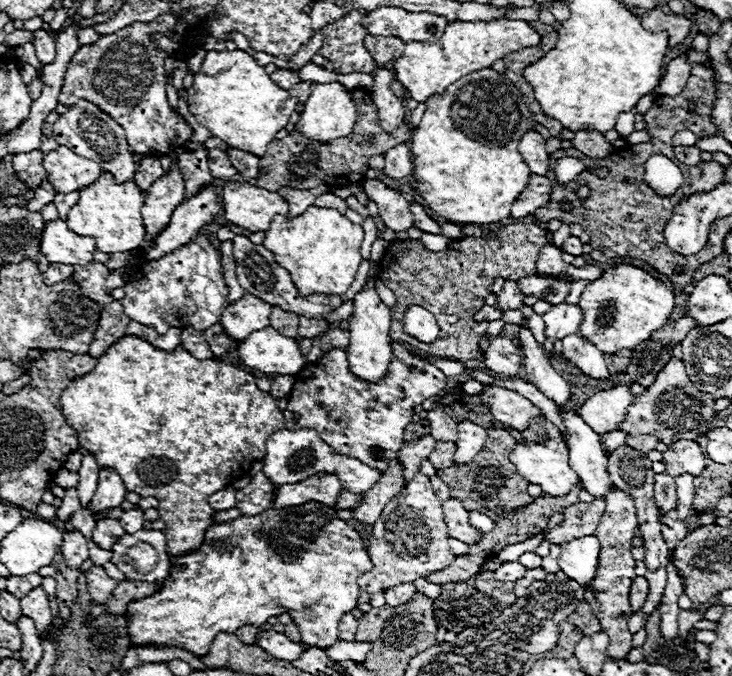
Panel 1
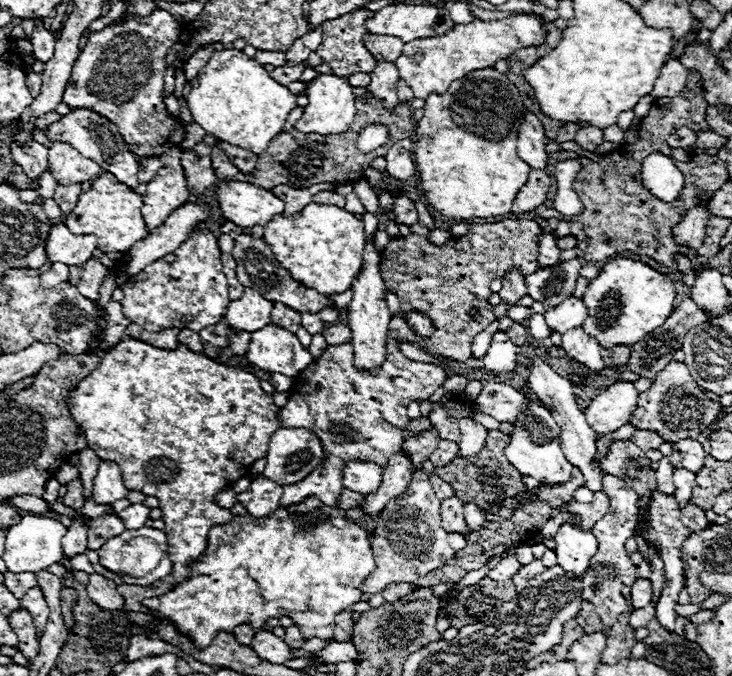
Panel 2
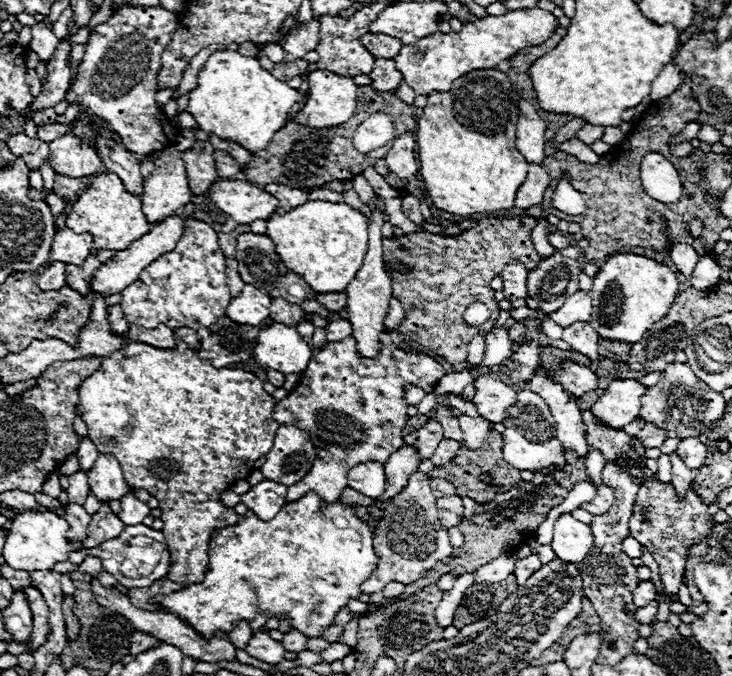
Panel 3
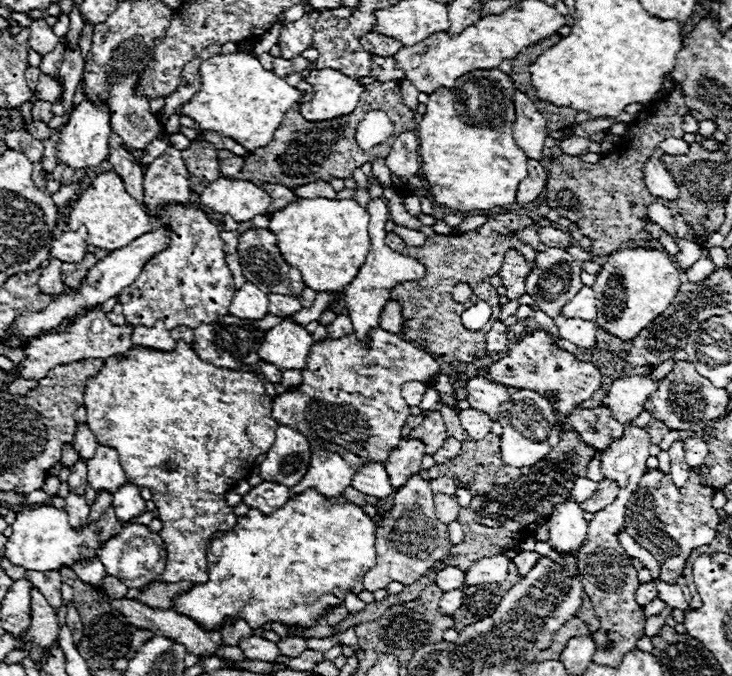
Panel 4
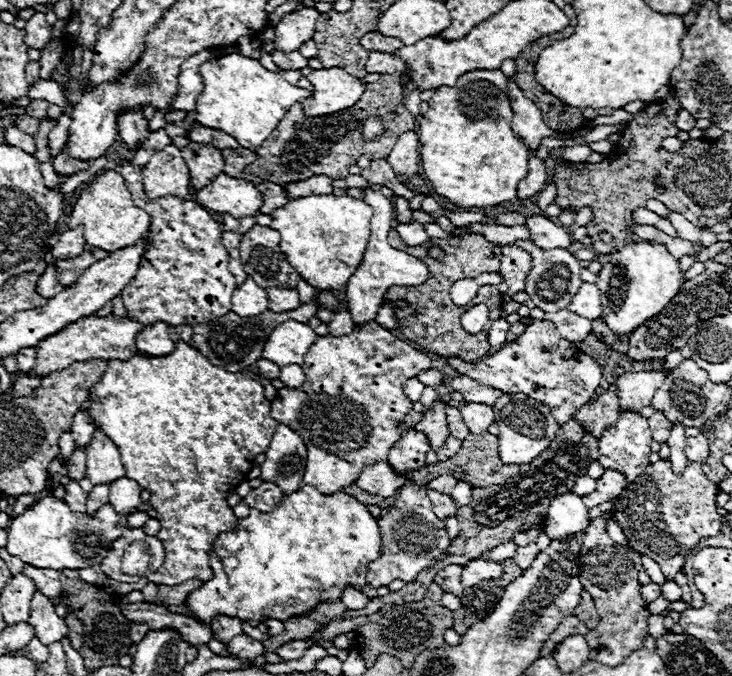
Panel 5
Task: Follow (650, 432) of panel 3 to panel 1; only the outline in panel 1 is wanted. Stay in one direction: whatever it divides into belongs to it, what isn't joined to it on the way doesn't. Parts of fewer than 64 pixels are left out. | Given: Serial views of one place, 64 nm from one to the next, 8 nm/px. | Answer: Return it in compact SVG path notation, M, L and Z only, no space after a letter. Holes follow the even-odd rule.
M640 434L640 436L630 436L626 442L628 442L632 448L638 448L638 450L642 450L642 452L650 452L650 450L656 448L656 444L658 444L660 440L654 438L654 436L648 436L648 434Z

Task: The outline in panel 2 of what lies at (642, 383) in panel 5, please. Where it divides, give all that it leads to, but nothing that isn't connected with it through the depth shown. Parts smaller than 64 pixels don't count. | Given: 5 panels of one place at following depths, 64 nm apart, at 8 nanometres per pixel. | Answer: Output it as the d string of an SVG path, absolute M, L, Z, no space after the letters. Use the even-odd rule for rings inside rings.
M614 382L602 394L598 394L584 410L590 428L596 434L610 434L630 422L636 408L638 390L634 382Z

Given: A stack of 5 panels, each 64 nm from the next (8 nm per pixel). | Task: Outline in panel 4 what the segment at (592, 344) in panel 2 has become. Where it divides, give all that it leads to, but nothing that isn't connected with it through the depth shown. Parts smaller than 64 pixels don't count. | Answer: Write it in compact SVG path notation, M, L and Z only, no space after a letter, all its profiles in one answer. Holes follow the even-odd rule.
M562 314L554 318L554 324L558 326L560 338L574 342L580 348L590 348L596 342L594 322L582 320L582 318L564 318Z

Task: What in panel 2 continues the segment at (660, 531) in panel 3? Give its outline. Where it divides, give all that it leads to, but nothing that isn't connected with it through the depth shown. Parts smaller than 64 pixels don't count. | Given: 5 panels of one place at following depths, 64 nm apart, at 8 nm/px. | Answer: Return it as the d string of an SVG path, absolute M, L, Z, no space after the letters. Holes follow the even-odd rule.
M658 490L652 492L652 502L648 506L648 514L646 514L646 532L642 530L642 526L638 524L636 526L636 532L656 544L658 548L658 554L664 562L664 586L662 586L662 594L658 598L658 604L656 604L656 618L658 622L664 626L664 628L670 628L674 630L674 620L676 620L676 612L674 612L674 604L678 602L678 594L680 590L684 588L684 566L682 566L682 558L680 558L680 548L682 548L682 542L690 536L690 534L696 534L704 528L710 526L710 522L706 520L704 516L706 512L702 508L698 508L692 500L688 502L688 506L680 508L676 498L674 496L668 496L668 494L660 494Z

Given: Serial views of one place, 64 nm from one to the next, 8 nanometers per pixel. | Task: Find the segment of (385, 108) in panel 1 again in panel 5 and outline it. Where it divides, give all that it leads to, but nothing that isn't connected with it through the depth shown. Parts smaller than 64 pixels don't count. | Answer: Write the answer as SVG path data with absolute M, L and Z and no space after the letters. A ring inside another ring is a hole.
M370 52L368 62L366 62L366 72L402 72L406 68L406 64L394 56L394 54L386 54L386 52Z

